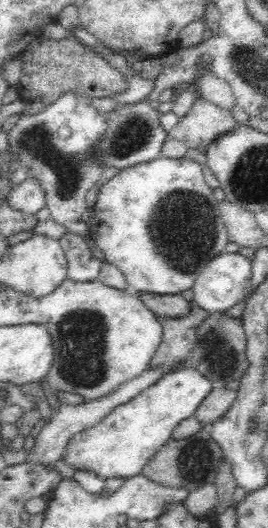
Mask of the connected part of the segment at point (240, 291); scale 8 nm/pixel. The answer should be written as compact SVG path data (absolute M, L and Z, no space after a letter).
M237 252L222 253L209 260L192 286L193 301L209 313L226 312L250 292L251 260Z

